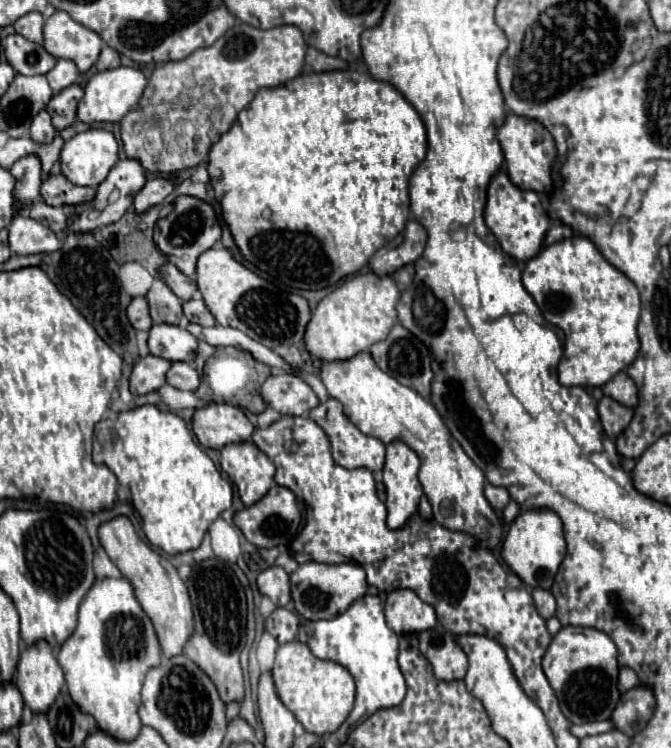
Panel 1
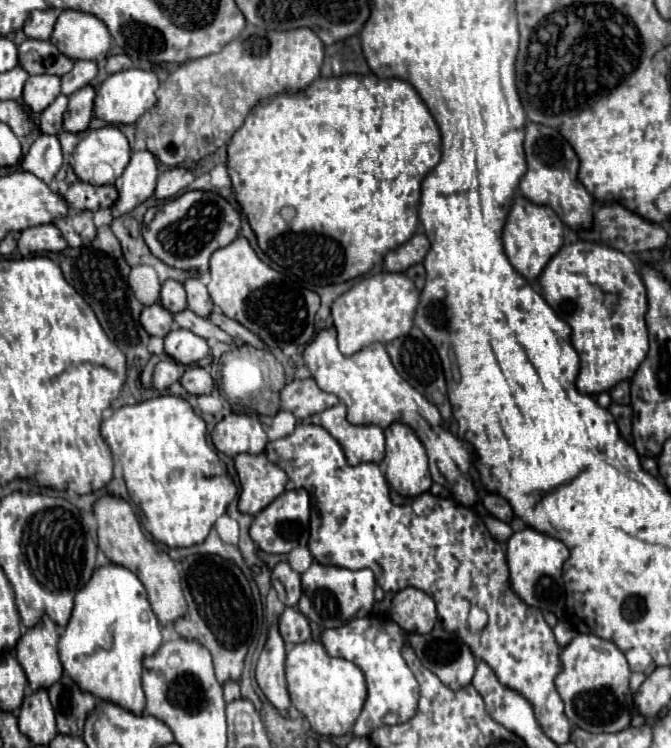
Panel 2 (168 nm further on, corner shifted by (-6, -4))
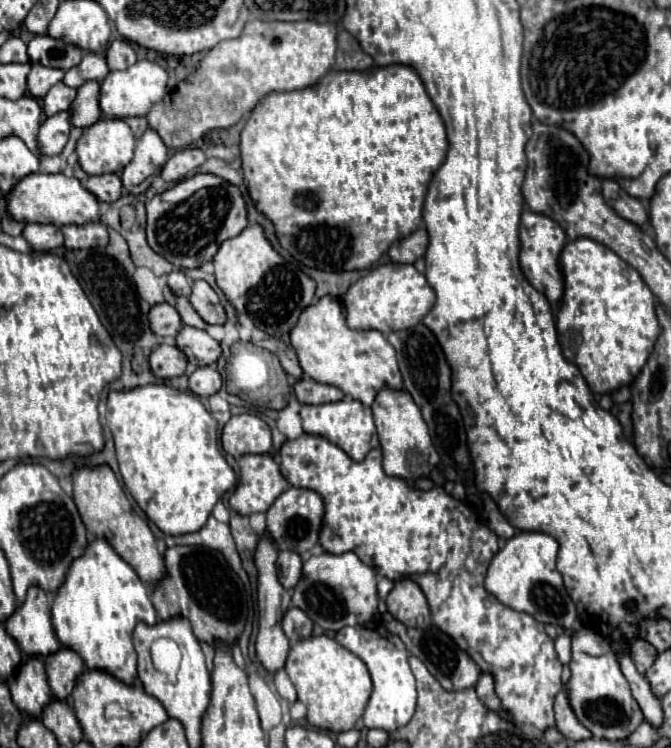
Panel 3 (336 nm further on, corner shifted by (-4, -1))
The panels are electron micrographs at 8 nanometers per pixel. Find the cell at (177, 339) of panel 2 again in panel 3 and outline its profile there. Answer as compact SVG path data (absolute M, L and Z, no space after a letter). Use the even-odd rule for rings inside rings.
M186 325L176 335L176 347L188 357L190 363L198 367L214 363L222 353L218 341L214 341L206 331Z

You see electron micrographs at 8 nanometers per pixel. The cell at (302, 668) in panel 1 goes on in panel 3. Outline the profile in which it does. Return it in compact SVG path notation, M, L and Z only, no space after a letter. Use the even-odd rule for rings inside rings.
M328 635L308 637L292 645L286 661L286 673L298 691L298 701L308 707L308 723L326 731L350 731L362 717L372 693L370 673L362 659L346 651Z

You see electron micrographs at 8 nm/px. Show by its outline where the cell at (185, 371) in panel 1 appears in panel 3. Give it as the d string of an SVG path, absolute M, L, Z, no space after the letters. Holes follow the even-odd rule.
M198 367L190 377L188 377L188 387L200 395L200 397L210 397L214 395L222 385L222 377L216 369L212 367Z

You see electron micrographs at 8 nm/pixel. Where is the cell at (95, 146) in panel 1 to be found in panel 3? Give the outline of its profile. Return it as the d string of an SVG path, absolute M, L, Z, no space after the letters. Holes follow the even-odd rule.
M100 119L88 129L84 129L82 137L76 143L78 163L88 175L104 175L104 173L116 173L120 175L122 169L130 163L134 153L136 139L130 131L130 127L122 119Z

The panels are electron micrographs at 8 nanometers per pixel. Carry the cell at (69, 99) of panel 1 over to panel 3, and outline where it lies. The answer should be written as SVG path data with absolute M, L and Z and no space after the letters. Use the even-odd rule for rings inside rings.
M86 81L80 89L76 99L70 107L70 125L74 127L90 127L100 119L100 107L98 107L98 93L100 85L98 81Z

